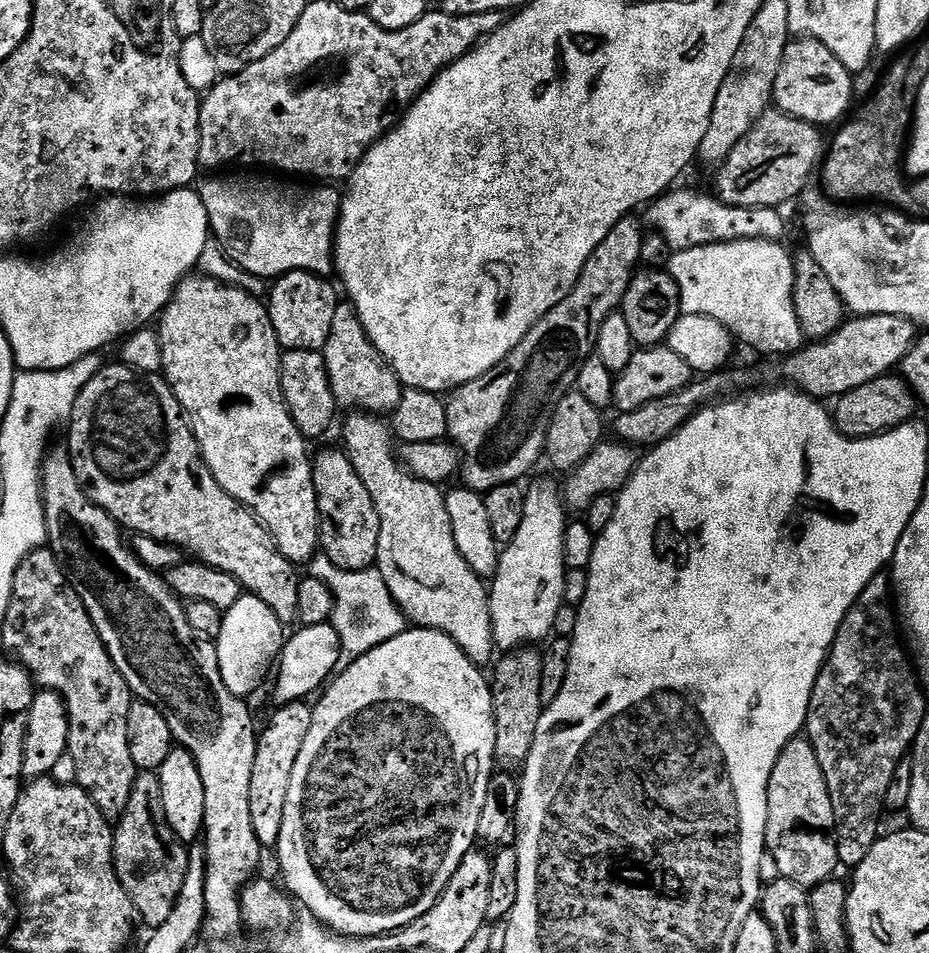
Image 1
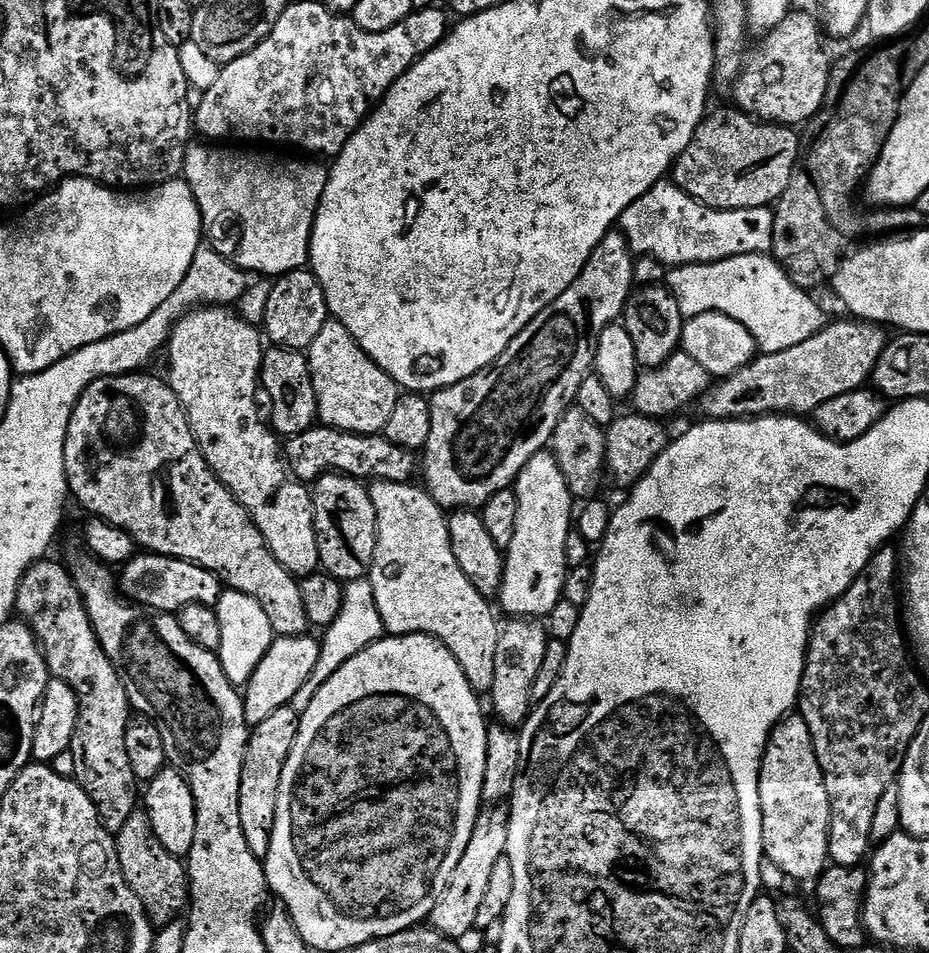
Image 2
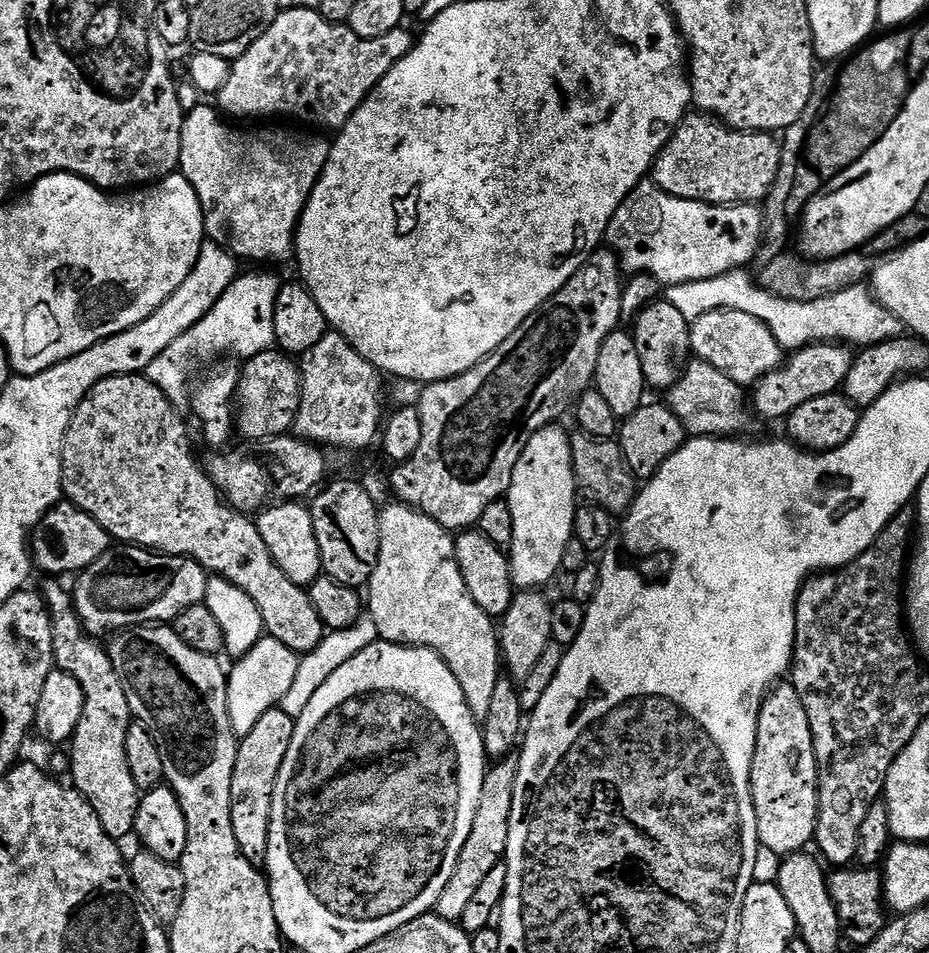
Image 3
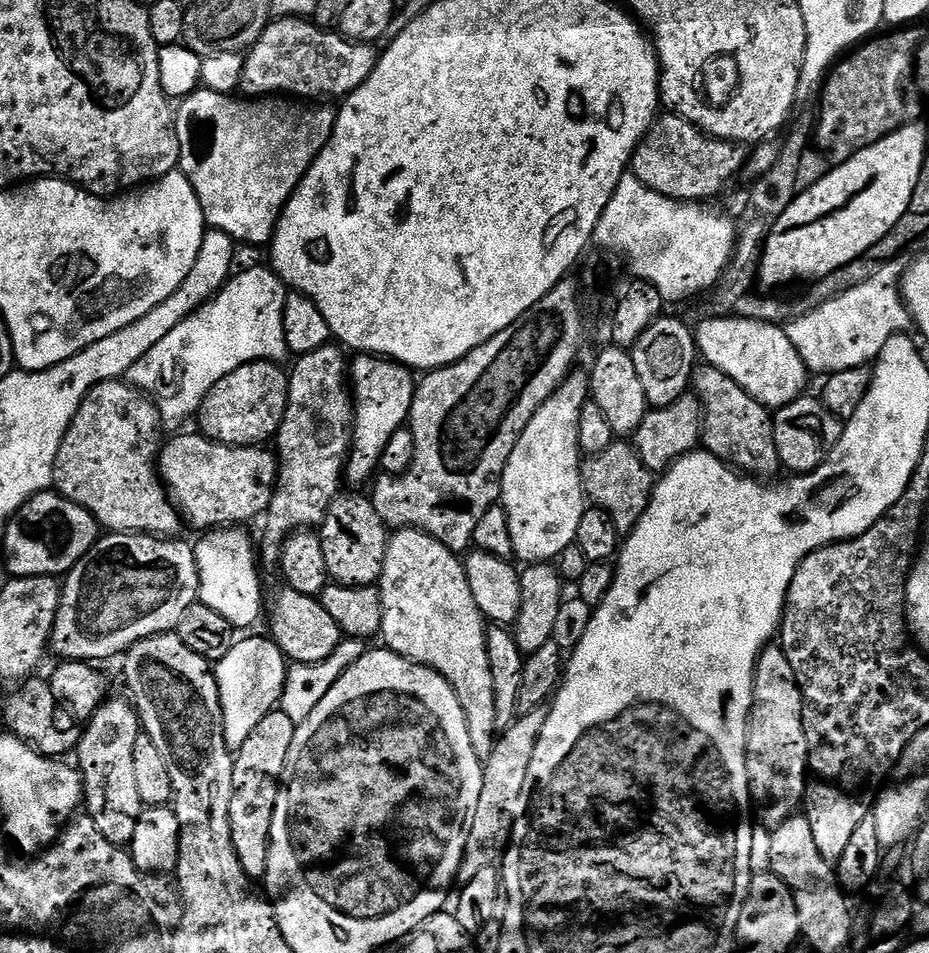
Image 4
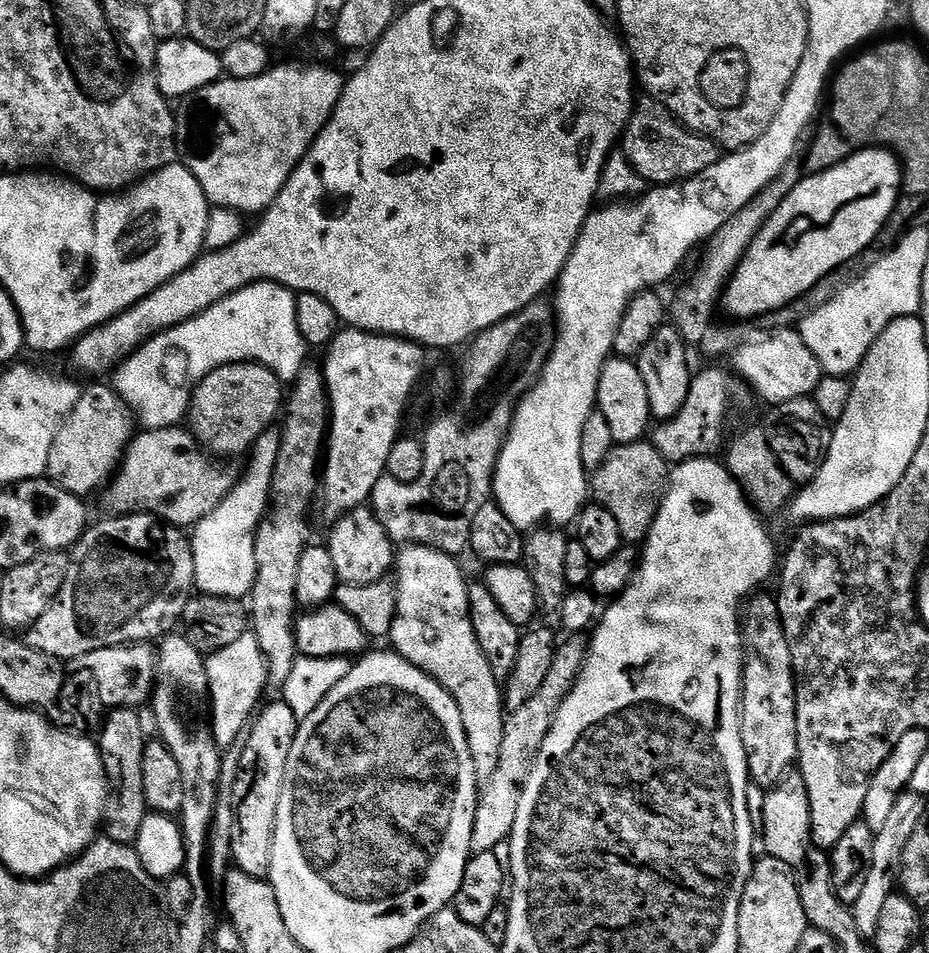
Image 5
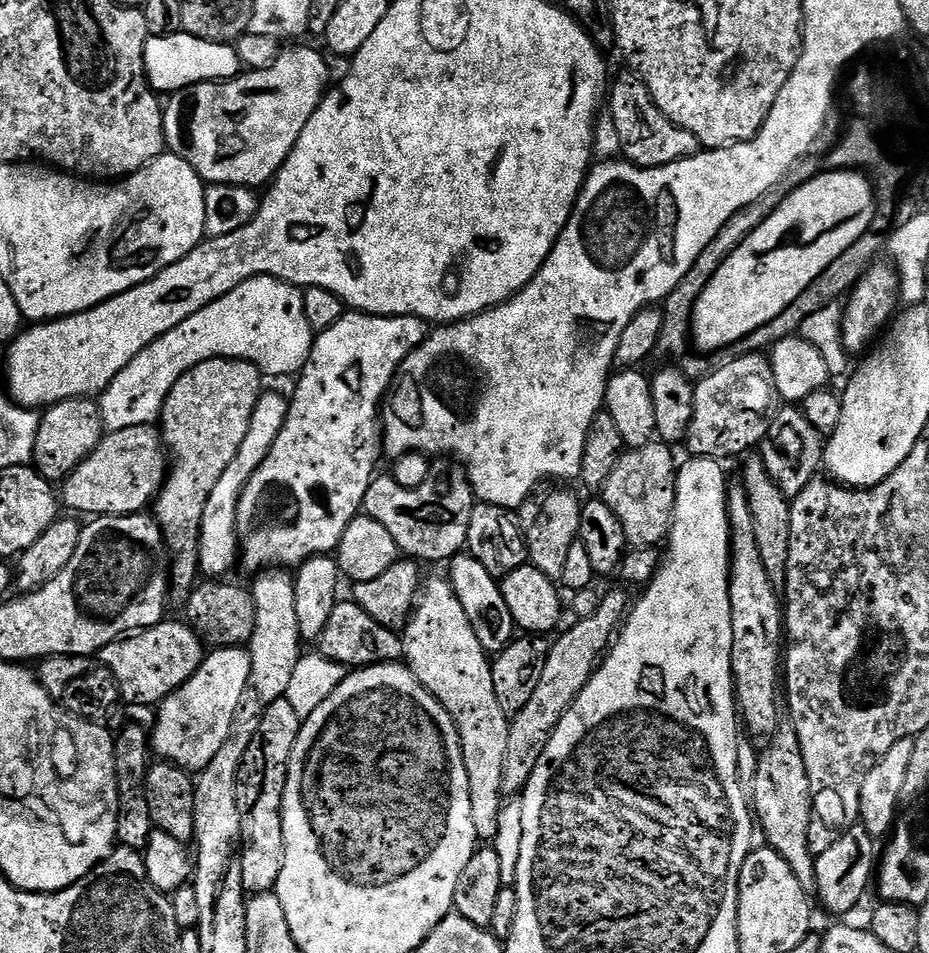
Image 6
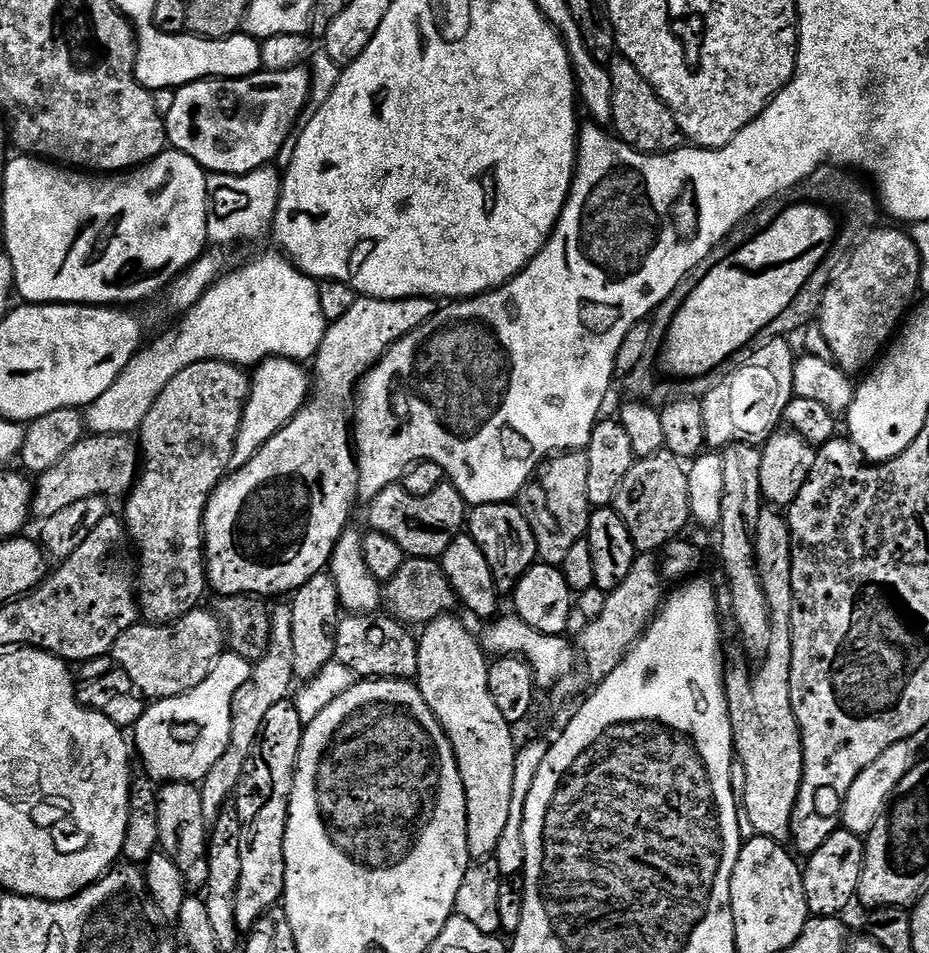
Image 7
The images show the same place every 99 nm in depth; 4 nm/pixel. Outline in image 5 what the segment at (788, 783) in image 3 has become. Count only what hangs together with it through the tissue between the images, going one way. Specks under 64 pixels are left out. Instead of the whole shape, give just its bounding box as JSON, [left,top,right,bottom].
[740,594,798,790]

